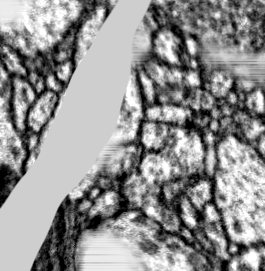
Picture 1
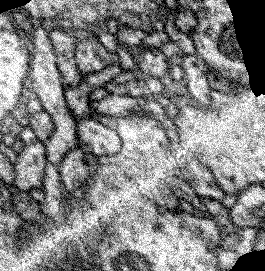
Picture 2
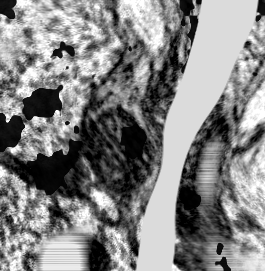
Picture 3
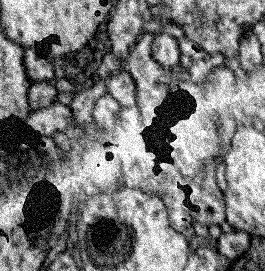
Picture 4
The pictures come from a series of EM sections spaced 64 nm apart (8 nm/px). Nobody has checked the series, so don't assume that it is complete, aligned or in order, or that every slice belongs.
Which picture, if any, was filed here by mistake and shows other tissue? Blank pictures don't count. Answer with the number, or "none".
3

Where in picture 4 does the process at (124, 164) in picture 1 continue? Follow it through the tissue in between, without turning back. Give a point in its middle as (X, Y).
(105, 111)

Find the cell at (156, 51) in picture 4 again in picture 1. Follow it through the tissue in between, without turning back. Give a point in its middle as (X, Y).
(170, 48)

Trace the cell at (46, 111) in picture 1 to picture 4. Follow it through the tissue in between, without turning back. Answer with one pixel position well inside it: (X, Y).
(58, 117)

